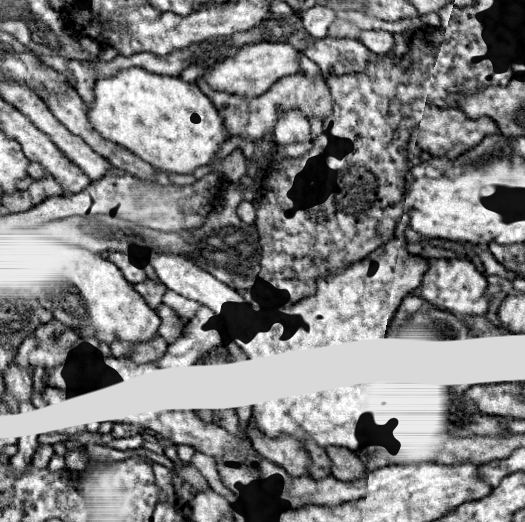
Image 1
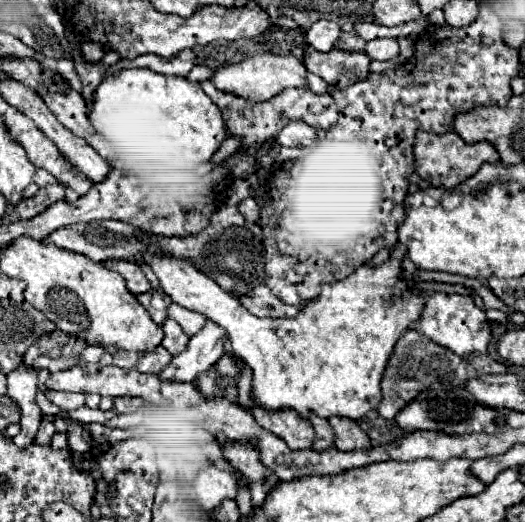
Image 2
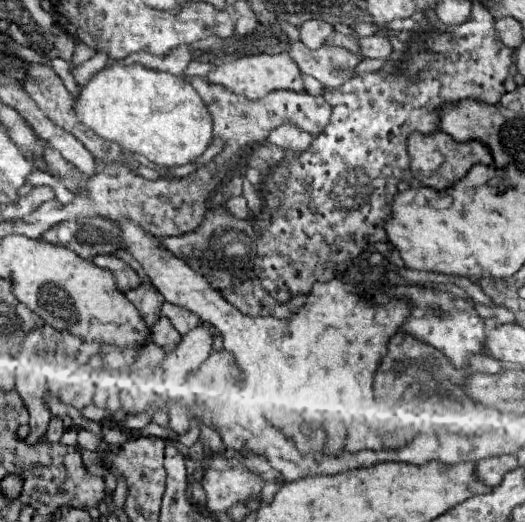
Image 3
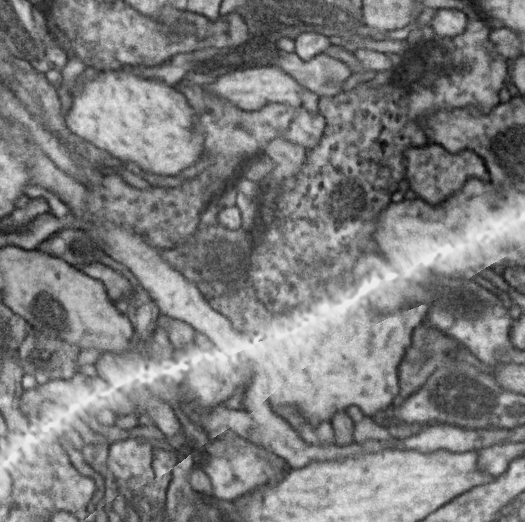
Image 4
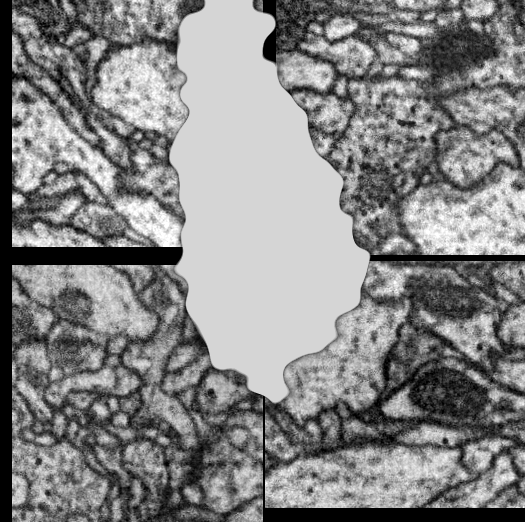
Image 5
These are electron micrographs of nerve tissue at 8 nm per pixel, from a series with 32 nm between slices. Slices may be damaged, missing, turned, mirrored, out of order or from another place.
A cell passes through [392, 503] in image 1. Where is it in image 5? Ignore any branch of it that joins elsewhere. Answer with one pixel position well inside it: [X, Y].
[352, 497]

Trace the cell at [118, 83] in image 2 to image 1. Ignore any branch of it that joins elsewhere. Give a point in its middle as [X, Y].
[176, 128]

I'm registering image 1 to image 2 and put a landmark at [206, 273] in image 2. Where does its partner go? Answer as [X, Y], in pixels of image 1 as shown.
[202, 265]

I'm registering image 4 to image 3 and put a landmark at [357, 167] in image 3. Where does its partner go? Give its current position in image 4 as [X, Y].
[351, 178]

